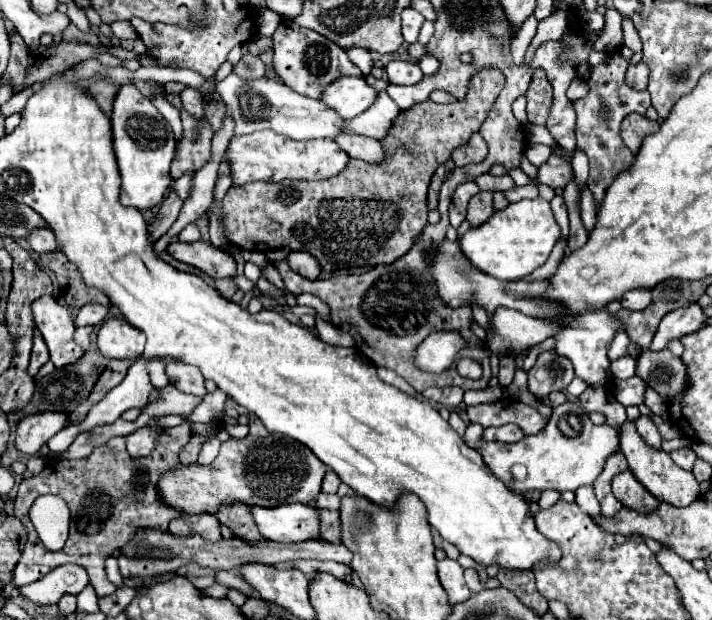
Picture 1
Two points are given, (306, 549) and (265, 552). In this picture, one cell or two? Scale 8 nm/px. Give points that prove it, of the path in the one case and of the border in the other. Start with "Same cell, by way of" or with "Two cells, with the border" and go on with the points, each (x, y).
Same cell, by way of (285, 553)

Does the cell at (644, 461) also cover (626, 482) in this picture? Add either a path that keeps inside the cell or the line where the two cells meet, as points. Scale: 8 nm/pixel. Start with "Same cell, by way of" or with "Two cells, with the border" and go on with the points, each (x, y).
Two cells, with the border (629, 469), (634, 473), (634, 476), (636, 476), (636, 478), (654, 496), (656, 496), (656, 498), (658, 498), (658, 500), (660, 500), (661, 503)

